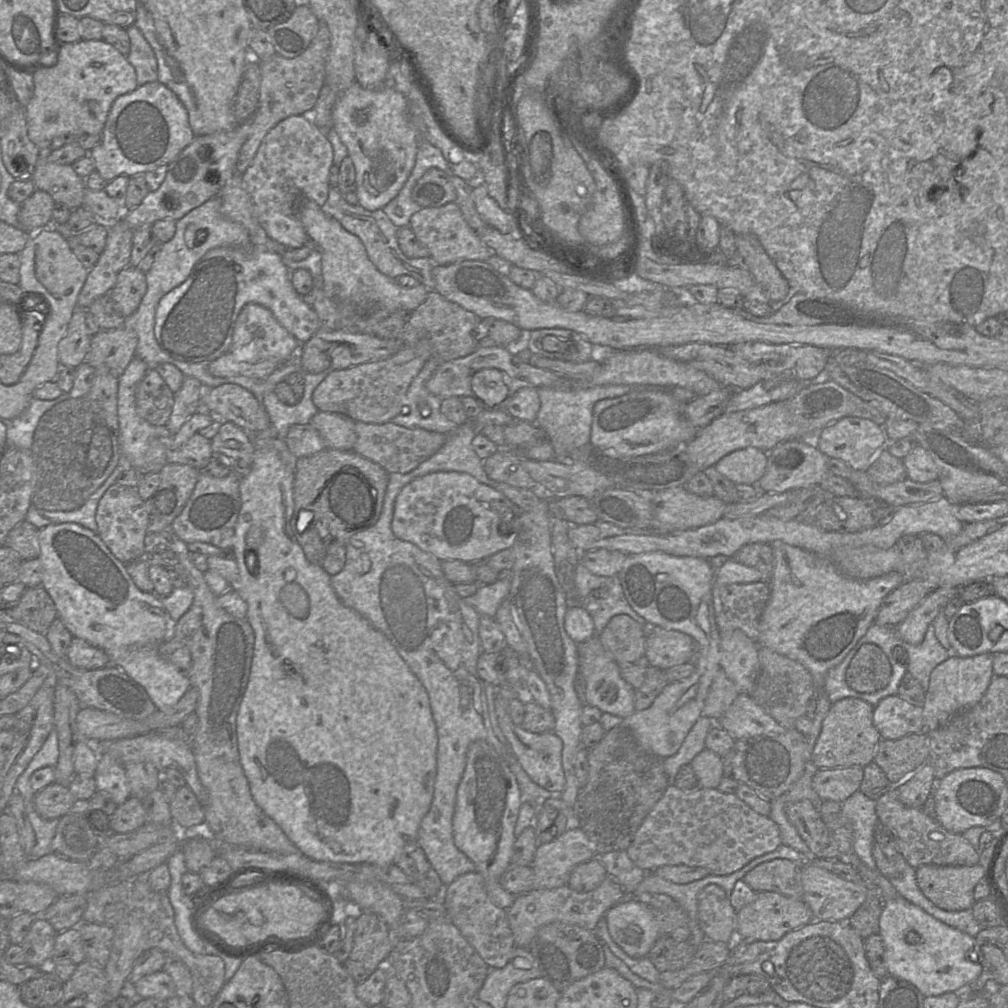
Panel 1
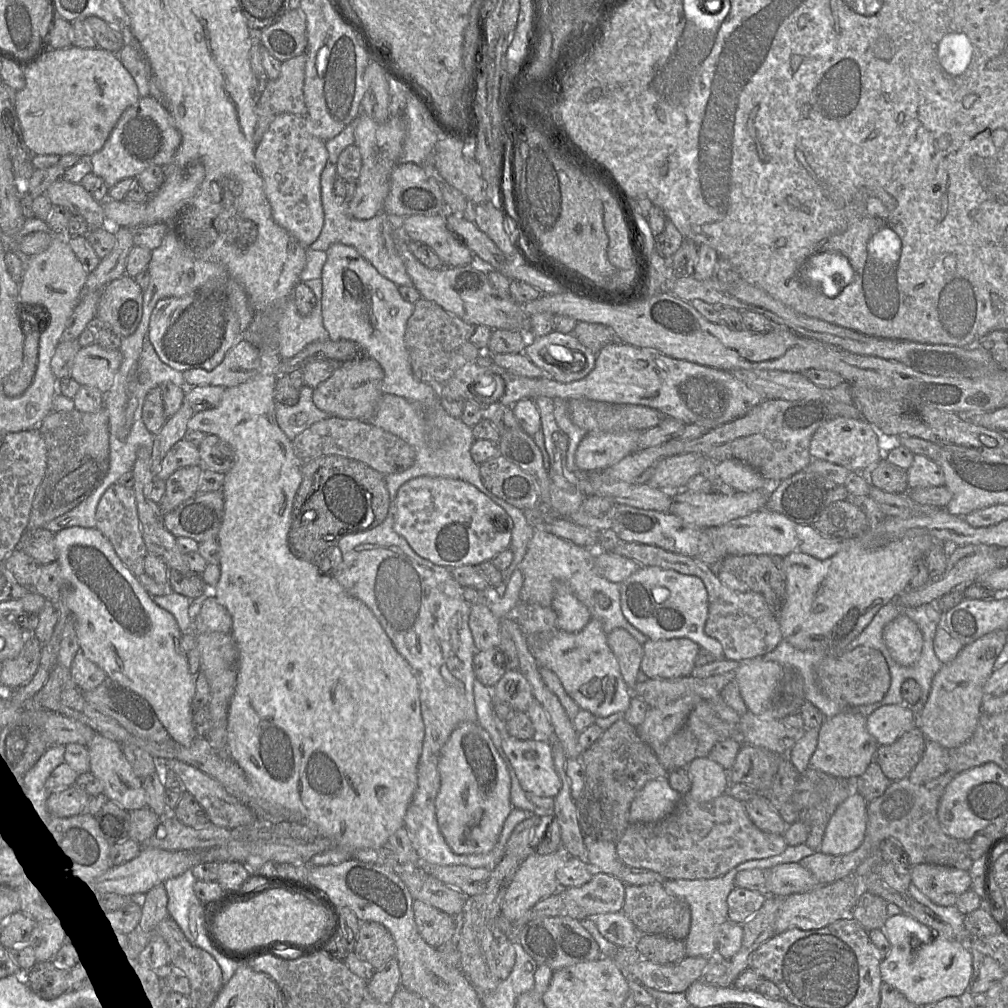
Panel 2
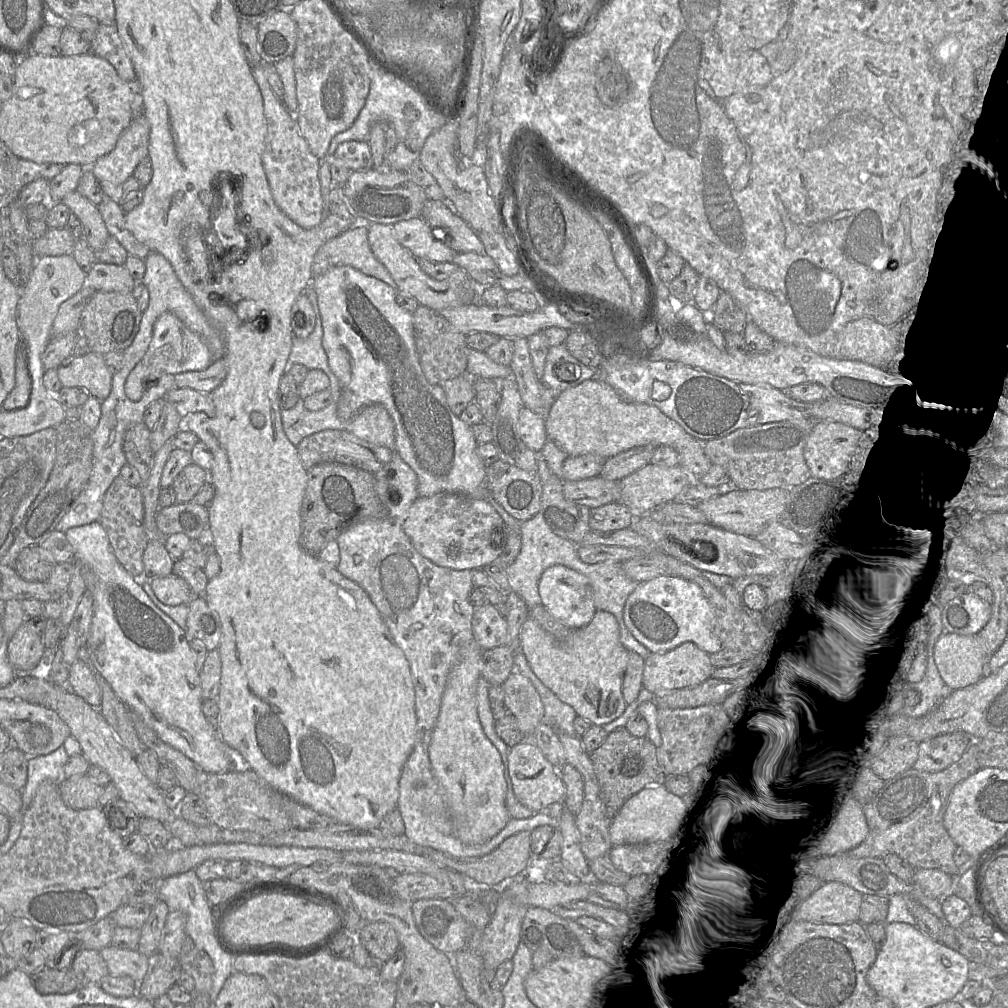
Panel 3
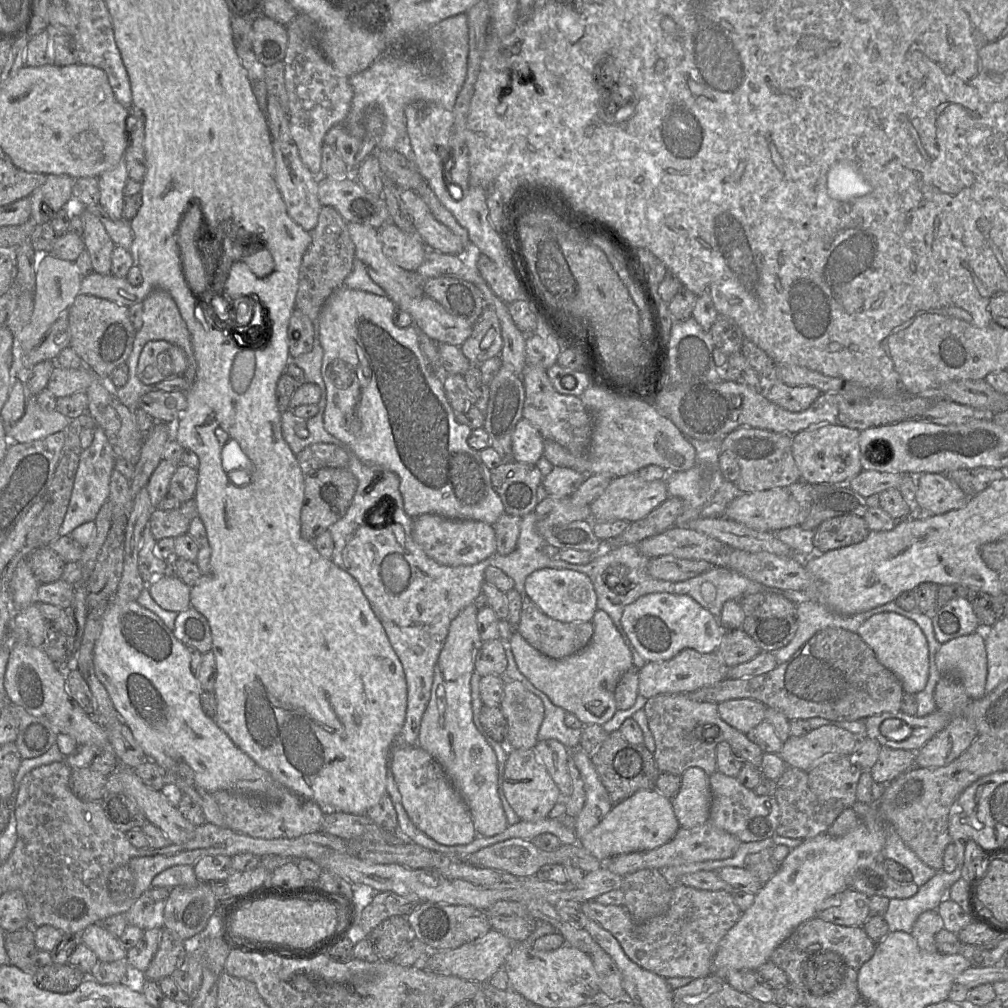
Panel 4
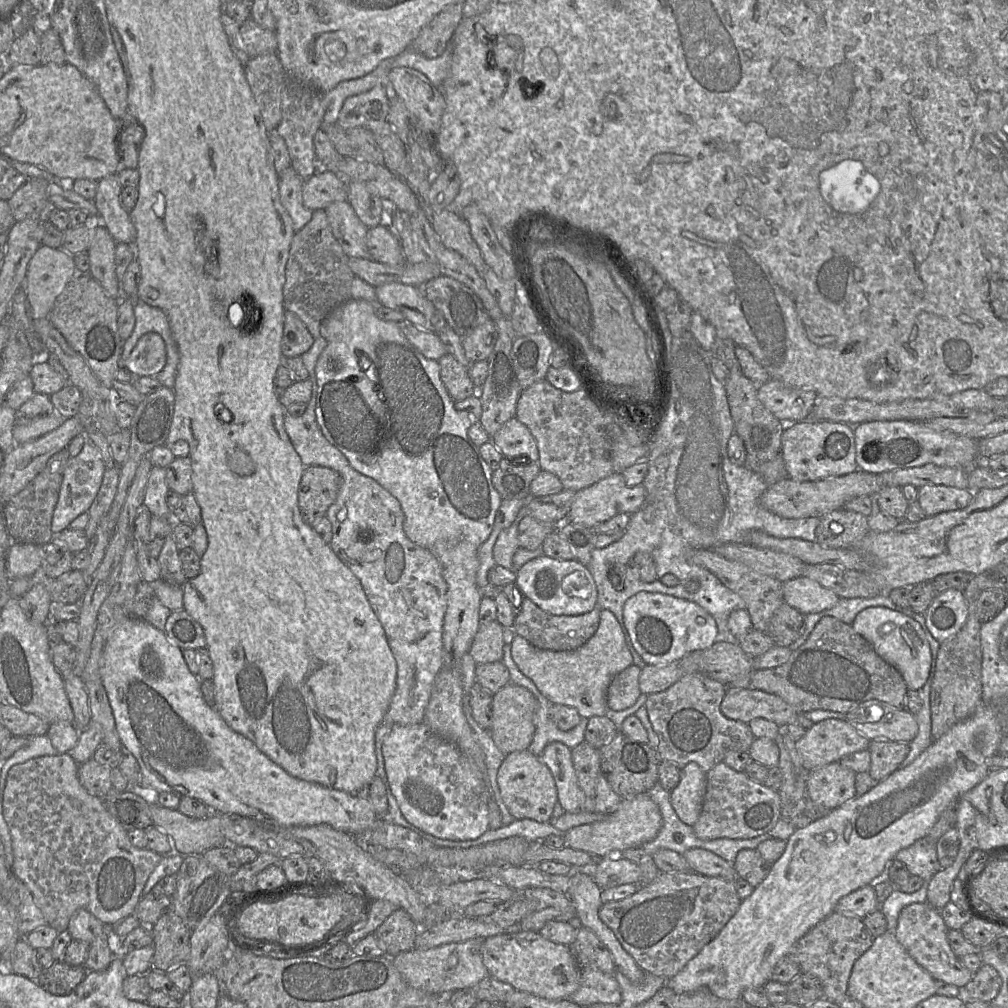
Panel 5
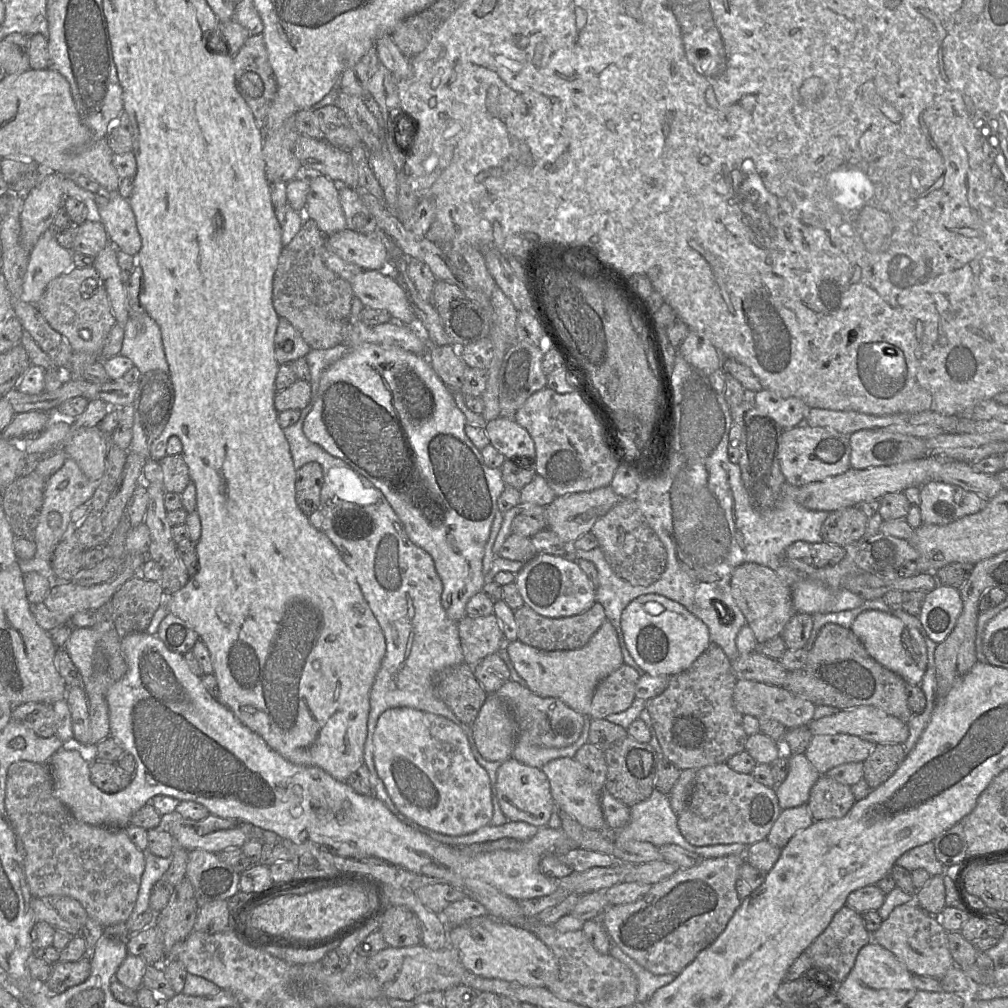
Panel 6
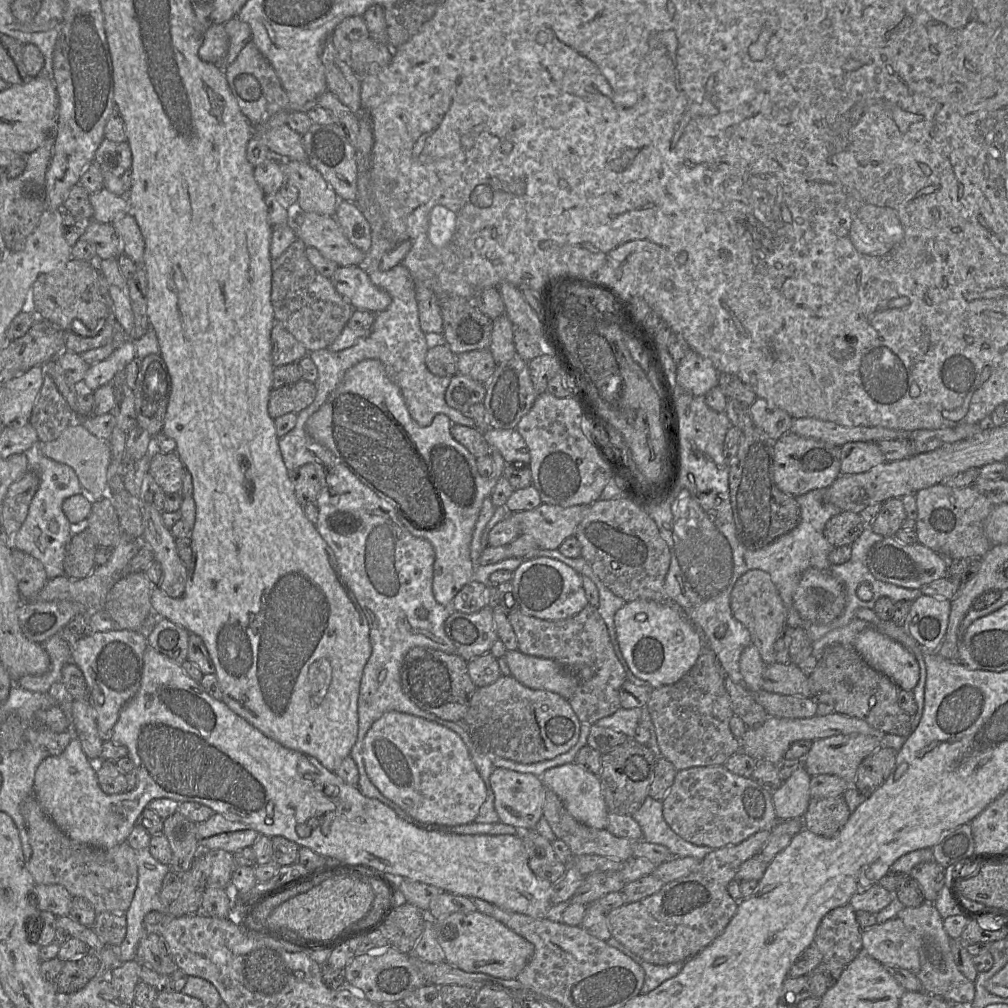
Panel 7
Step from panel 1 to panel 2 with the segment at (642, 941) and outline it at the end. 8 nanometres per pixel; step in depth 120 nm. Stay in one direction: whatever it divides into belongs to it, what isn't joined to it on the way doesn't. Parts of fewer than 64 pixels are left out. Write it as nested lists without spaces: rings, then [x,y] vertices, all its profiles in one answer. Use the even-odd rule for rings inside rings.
[[[623,911],[588,918],[593,918],[598,930],[609,942],[618,947],[637,948],[641,933]]]

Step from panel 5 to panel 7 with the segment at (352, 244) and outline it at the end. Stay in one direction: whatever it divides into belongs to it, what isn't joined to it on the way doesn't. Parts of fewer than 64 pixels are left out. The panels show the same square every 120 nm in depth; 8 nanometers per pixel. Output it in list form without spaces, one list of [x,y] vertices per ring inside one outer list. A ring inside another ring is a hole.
[[[282,160],[286,184],[298,191],[297,210],[334,216],[339,197],[332,186],[308,162]]]

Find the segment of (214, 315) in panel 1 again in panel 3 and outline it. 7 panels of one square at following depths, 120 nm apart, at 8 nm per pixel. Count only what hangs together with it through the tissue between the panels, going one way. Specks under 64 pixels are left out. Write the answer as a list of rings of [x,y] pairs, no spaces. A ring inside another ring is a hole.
[[[171,312],[161,314],[153,326],[153,336],[143,358],[130,372],[125,383],[125,393],[133,401],[139,400],[147,383],[156,381],[163,374],[179,374],[204,370],[214,361],[207,344]]]

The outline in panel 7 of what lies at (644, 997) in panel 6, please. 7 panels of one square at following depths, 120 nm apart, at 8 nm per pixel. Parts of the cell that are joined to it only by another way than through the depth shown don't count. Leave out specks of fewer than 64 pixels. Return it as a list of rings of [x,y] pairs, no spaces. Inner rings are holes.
[[[610,937],[607,943],[629,956],[644,970],[644,983],[640,991],[641,994],[649,993],[664,981],[676,976],[684,965],[684,962],[676,962],[667,965],[652,964],[634,954],[613,937]]]

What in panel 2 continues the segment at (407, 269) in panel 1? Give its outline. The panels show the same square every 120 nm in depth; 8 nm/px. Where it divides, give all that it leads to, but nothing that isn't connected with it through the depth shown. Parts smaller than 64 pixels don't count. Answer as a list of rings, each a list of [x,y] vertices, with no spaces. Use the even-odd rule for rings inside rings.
[[[327,161],[321,173],[321,201],[324,212],[324,224],[317,239],[309,246],[313,250],[327,251],[331,245],[341,243],[353,247],[385,278],[398,287],[412,285],[404,262],[400,257],[395,244],[395,229],[389,223],[387,215],[383,212],[366,220],[353,217],[349,210],[349,202],[339,198],[334,193],[334,182],[337,176],[336,164]]]

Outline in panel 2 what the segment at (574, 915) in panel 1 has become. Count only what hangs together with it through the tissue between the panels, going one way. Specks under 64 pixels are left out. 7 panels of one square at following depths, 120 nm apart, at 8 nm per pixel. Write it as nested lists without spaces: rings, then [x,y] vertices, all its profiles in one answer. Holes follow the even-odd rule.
[[[594,871],[590,881],[579,887],[561,888],[559,893],[565,900],[573,901],[581,906],[589,915],[596,915],[608,912],[620,912],[623,910],[625,901],[626,884],[618,877],[601,872]]]

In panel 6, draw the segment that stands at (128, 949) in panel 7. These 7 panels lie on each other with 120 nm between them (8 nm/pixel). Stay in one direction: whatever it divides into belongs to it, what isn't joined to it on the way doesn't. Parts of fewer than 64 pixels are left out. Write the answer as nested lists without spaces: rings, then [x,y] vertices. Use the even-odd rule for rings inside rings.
[[[147,849],[143,852],[145,856],[145,868],[141,876],[140,888],[134,909],[127,921],[135,921],[140,914],[149,910],[152,887],[167,871],[172,862],[172,855],[162,858],[152,854]]]

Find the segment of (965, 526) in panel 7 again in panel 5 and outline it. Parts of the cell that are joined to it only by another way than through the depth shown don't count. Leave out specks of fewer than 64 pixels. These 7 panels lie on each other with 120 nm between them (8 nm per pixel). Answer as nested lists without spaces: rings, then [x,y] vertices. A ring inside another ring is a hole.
[[[923,485],[918,488],[918,501],[926,517],[963,509],[973,500],[975,493],[967,488],[947,485]]]

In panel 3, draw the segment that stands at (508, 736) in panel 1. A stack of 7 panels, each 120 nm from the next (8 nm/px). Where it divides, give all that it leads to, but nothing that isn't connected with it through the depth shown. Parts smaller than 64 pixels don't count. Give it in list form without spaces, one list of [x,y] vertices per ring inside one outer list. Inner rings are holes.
[[[525,739],[510,747],[508,770],[516,797],[535,813],[554,802],[564,802],[566,787],[561,773],[547,760],[533,740]]]

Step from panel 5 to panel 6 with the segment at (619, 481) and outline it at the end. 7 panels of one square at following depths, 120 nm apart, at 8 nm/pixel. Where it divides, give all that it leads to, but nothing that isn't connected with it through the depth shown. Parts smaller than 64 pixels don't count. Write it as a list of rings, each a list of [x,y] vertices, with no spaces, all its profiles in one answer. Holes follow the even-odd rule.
[[[609,486],[556,496],[547,506],[547,528],[567,544],[591,531],[595,522],[622,499]]]

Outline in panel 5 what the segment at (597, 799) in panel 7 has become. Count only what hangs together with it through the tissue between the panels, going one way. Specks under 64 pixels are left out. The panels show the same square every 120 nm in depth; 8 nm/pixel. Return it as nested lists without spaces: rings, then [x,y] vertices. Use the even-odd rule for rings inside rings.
[[[555,741],[546,745],[539,757],[554,777],[558,803],[566,812],[578,813],[583,810],[584,793],[578,784],[571,751],[564,743]]]

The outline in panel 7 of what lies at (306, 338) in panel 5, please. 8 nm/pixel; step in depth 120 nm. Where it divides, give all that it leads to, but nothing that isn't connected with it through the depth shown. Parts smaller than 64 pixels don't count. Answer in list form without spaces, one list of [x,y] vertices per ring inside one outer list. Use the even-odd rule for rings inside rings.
[[[275,323],[271,331],[272,364],[274,368],[297,364],[308,355],[308,350],[280,324]]]

